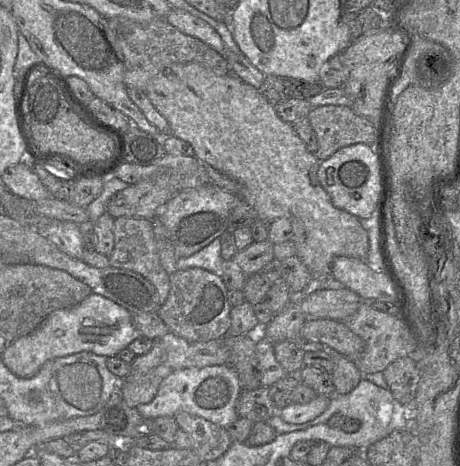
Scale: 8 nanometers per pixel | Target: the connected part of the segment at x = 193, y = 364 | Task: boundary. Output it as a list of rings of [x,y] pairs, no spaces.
[[[171,332],[154,339],[151,350],[136,356],[127,377],[120,380],[121,395],[130,407],[150,403],[157,395],[161,382],[176,370],[185,368],[203,368],[208,366],[229,365],[230,350],[223,340],[208,342],[190,342]]]

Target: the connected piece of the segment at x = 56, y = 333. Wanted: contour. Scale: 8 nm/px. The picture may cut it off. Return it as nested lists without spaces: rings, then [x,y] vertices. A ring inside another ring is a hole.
[[[91,293],[74,306],[50,313],[35,331],[13,342],[1,357],[4,365],[13,374],[21,378],[31,378],[50,359],[79,352],[117,356],[141,336],[133,324],[131,312],[104,296]]]

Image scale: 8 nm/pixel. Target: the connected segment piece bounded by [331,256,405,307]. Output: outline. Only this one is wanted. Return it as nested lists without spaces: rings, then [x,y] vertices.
[[[337,257],[331,265],[334,280],[358,294],[364,301],[388,301],[400,307],[405,304],[397,284],[383,272],[375,272],[365,261]]]

